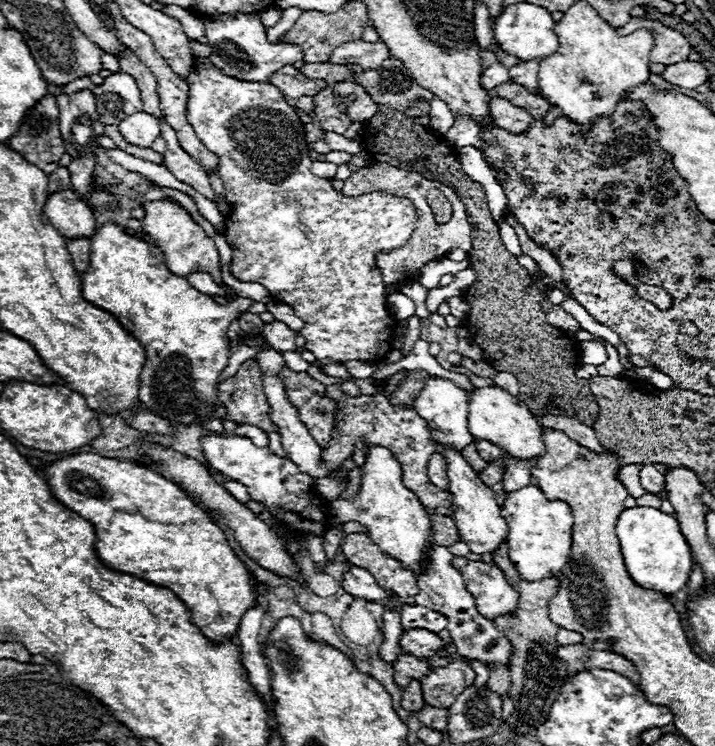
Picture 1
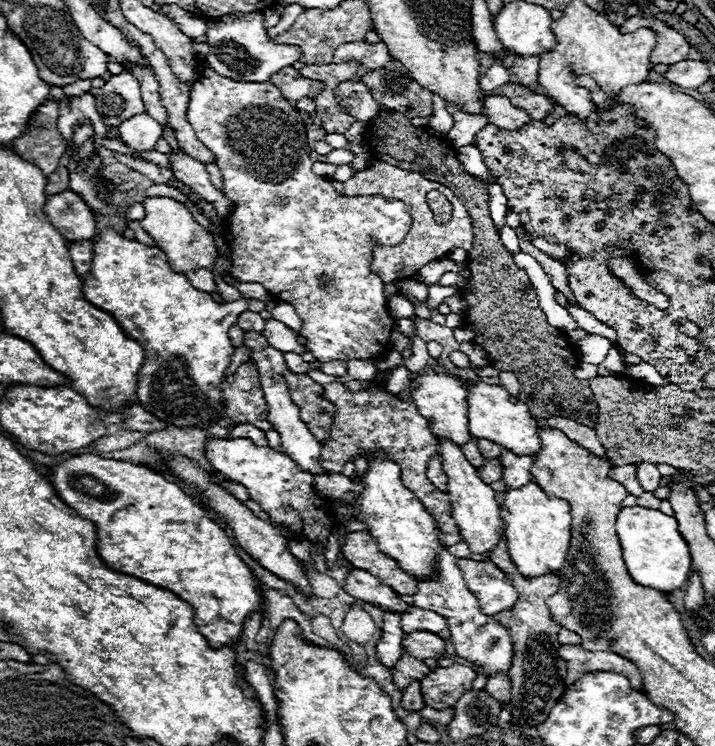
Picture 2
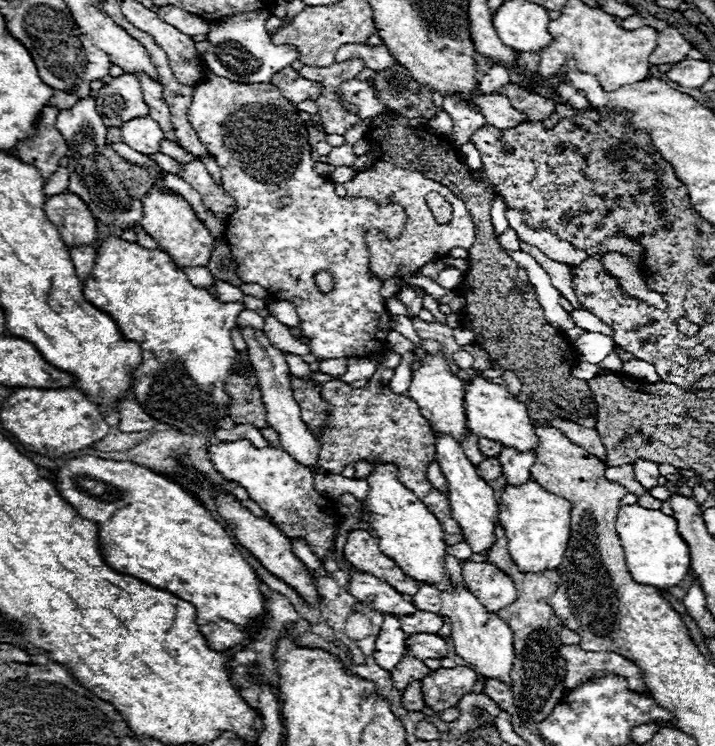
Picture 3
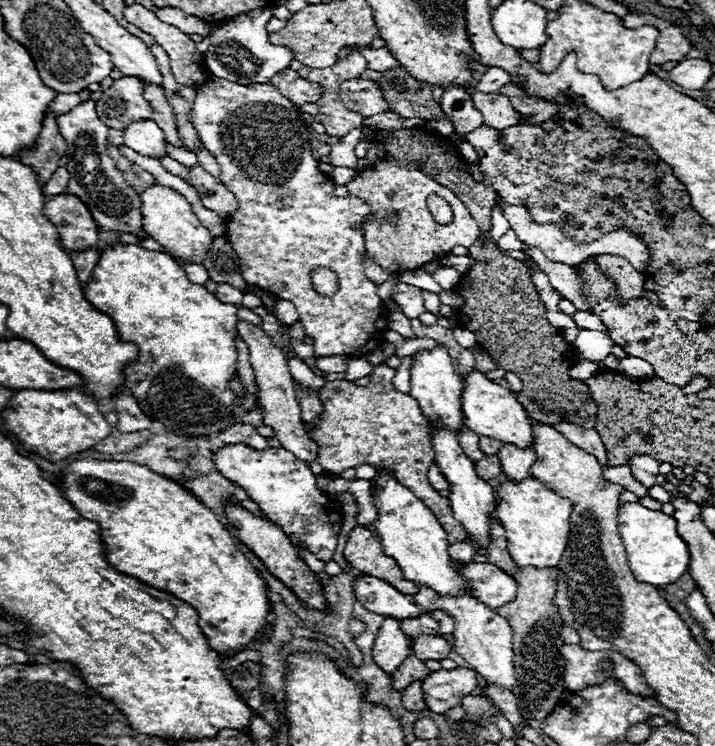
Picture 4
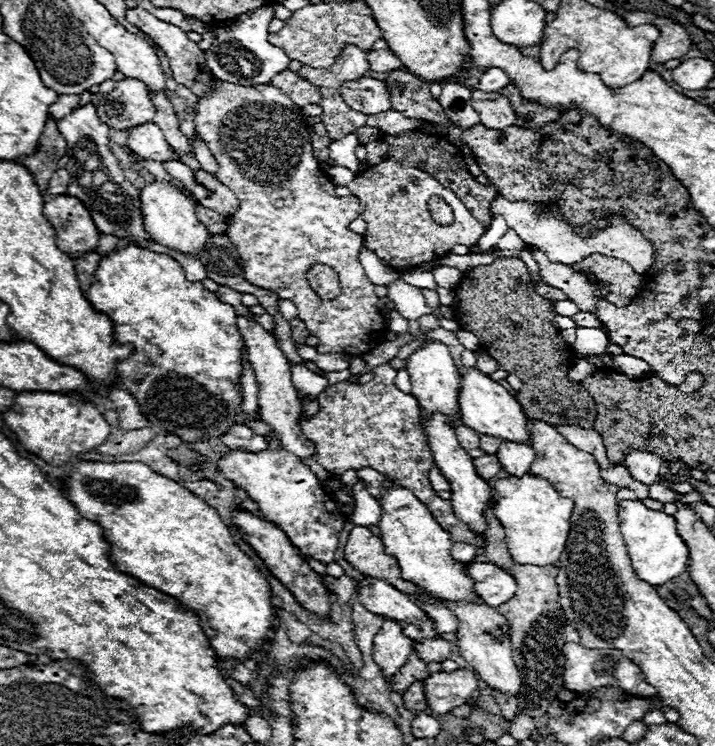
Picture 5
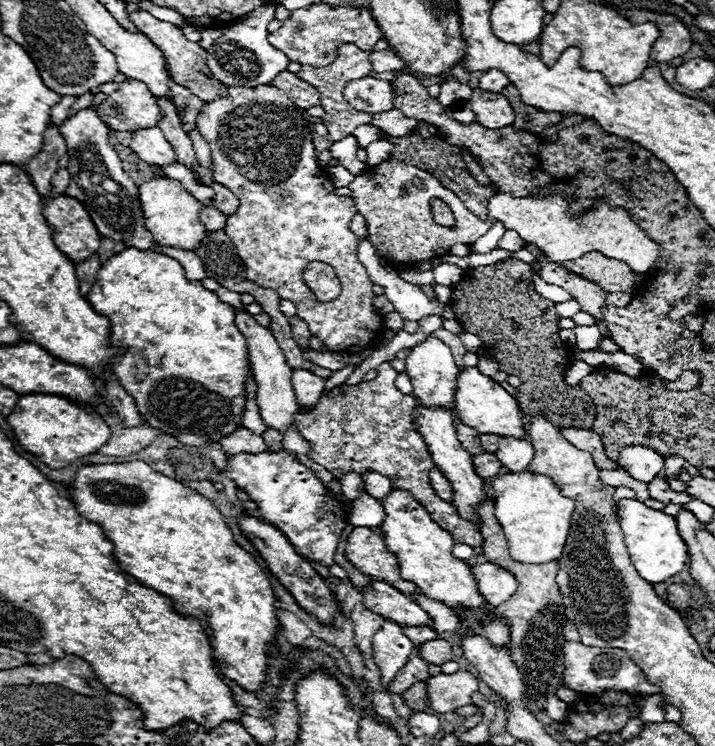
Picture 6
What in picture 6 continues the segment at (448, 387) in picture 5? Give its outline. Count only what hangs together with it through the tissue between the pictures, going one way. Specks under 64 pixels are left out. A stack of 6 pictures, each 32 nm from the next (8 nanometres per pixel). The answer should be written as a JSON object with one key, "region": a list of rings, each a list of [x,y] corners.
{"region":[[[426,336],[422,342],[412,346],[410,356],[404,362],[406,362],[406,374],[414,386],[414,396],[418,396],[418,400],[422,404],[426,404],[426,406],[438,404],[438,406],[454,408],[454,390],[456,390],[458,366],[454,364],[450,348],[442,340],[438,340],[434,336]]]}

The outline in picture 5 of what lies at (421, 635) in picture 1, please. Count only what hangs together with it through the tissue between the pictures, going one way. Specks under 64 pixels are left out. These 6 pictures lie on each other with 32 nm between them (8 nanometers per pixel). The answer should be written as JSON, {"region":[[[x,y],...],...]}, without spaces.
{"region":[[[430,638],[430,640],[416,642],[416,644],[414,644],[414,650],[418,652],[418,656],[422,656],[422,660],[442,664],[444,660],[450,658],[452,644],[446,642],[444,638]]]}

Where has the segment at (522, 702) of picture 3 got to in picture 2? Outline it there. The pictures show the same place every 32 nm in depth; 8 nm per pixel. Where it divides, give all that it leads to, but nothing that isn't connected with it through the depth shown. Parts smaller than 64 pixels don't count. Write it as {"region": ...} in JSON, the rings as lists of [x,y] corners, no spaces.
{"region":[[[506,536],[498,540],[496,548],[490,552],[490,560],[512,580],[514,588],[518,590],[518,602],[504,612],[498,612],[498,620],[510,628],[512,634],[512,644],[514,644],[514,658],[512,658],[512,668],[510,668],[510,680],[512,680],[512,704],[516,710],[516,720],[522,728],[534,728],[542,724],[552,706],[558,702],[558,698],[564,692],[564,678],[566,678],[566,660],[558,656],[558,632],[560,624],[552,620],[550,608],[546,606],[546,598],[552,596],[558,590],[560,578],[554,572],[548,572],[538,578],[524,578],[514,562],[510,560],[508,546],[506,546]]]}

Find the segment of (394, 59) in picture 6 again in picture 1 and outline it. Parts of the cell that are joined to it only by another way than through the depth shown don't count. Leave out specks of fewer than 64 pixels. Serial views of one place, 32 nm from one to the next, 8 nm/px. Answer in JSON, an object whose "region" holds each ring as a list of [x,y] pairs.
{"region":[[[346,42],[332,52],[330,62],[334,62],[334,64],[358,64],[364,70],[370,70],[370,68],[382,66],[382,62],[388,58],[390,58],[390,52],[388,52],[384,42],[376,42],[376,44]]]}

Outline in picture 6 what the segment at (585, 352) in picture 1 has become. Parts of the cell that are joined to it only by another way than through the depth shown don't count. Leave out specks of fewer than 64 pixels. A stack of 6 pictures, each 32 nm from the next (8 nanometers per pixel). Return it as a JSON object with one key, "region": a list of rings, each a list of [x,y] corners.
{"region":[[[576,326],[574,328],[576,334],[576,348],[580,350],[598,350],[598,340],[602,338],[598,326]]]}

